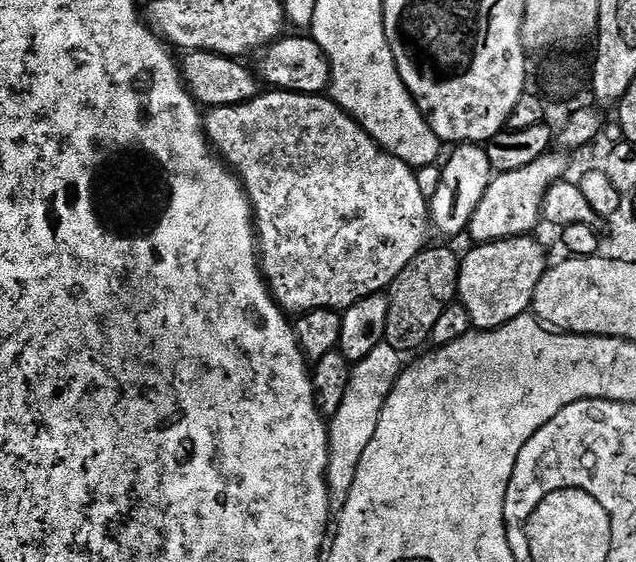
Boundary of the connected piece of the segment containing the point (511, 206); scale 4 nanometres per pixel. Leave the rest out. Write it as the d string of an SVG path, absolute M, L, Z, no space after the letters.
M531 162L517 170L506 170L497 174L494 181L494 197L490 203L492 209L477 208L470 223L475 229L474 240L477 244L499 241L502 238L525 236L541 222L544 199L548 191L559 181L552 179L552 173L536 173L536 164Z

